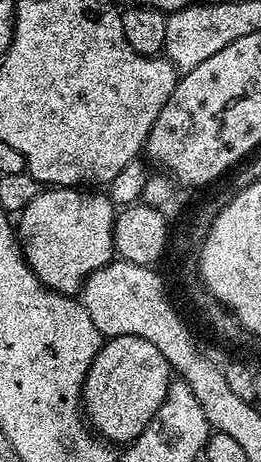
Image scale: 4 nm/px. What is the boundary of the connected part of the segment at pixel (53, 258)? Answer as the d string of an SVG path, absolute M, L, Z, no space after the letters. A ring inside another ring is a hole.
M48 186L18 216L18 243L24 253L24 261L43 284L64 296L75 297L92 275L114 259L114 226L118 212L117 209L112 209L112 204L106 197L99 196L96 192L99 191Z

